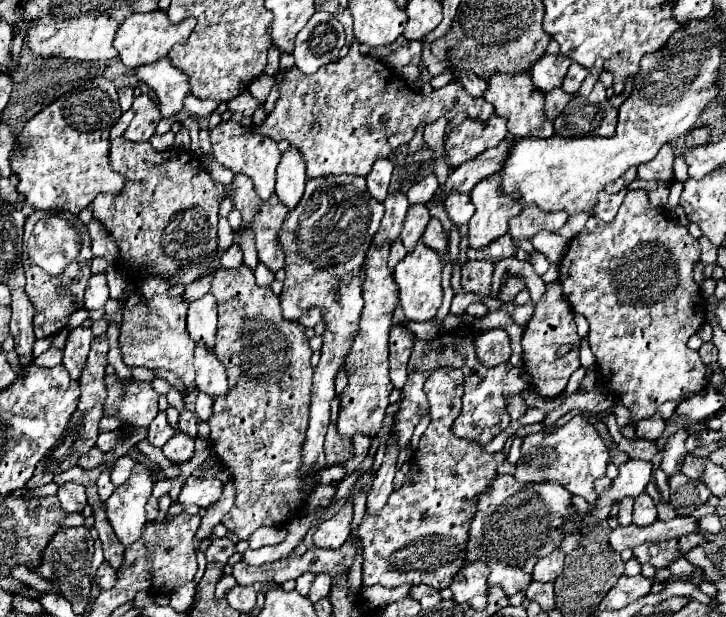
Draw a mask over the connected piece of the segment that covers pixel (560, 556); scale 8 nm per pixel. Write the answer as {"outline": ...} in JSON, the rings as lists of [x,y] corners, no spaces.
{"outline":[[[554,550],[552,554],[548,554],[546,558],[540,558],[534,566],[532,578],[540,580],[540,582],[554,582],[564,566],[564,552],[562,550]]]}

